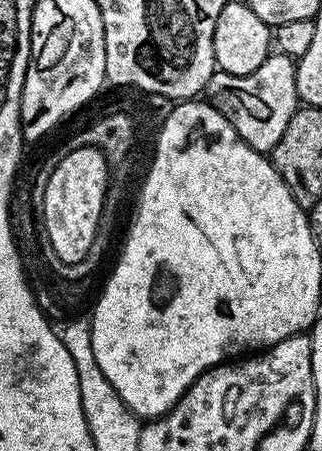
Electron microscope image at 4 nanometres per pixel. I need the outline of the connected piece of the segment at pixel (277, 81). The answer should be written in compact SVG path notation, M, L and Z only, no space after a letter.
M274 52L265 60L263 67L259 67L259 71L251 71L251 75L214 71L205 84L204 92L209 104L222 113L227 123L235 127L235 131L249 146L260 153L272 154L275 143L279 143L279 139L283 139L283 131L287 131L287 123L291 123L291 115L295 115L299 107L294 58Z

